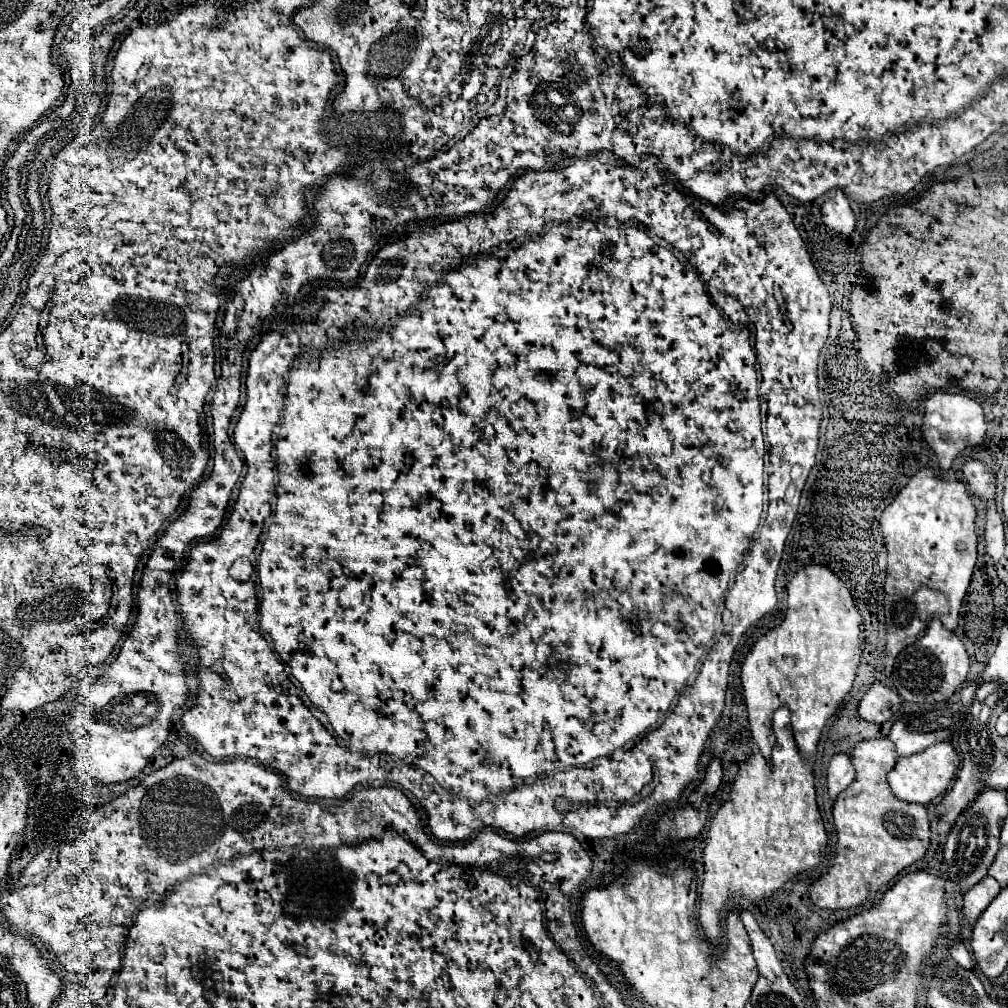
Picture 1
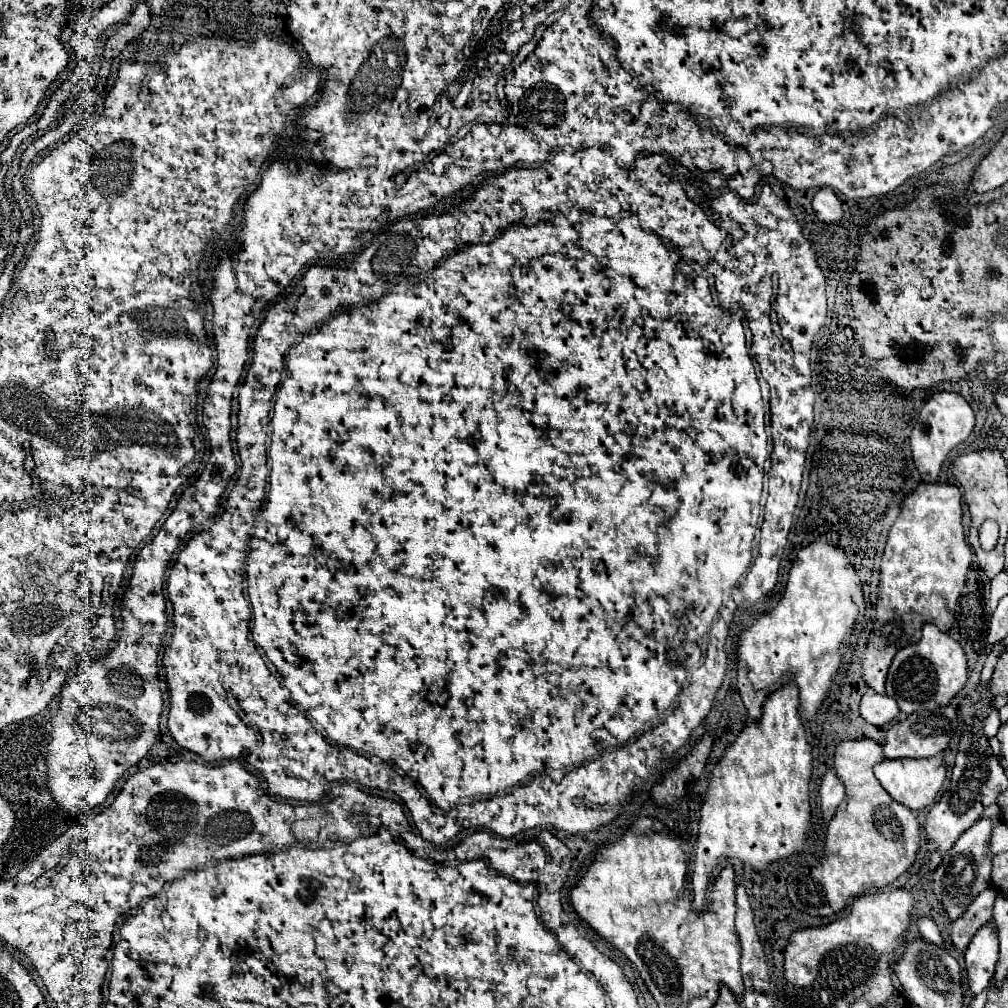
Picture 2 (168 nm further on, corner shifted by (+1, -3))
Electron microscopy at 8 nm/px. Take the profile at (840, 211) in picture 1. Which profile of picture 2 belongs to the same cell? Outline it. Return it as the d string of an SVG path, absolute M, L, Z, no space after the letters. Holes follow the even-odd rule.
M819 189L811 201L811 207L813 207L817 219L823 223L833 223L843 217L841 203L831 189Z

